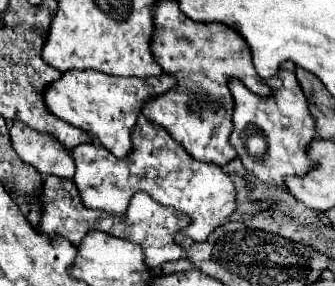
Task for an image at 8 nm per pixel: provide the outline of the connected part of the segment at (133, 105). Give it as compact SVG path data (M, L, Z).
M66 71L62 77L54 83L50 83L44 91L44 103L52 115L56 115L62 121L68 121L70 125L84 129L86 133L92 133L98 137L98 141L116 157L128 155L132 149L130 145L130 131L136 125L136 119L140 115L142 103L150 97L156 97L176 85L176 79L162 73L156 77L112 77L104 75L100 71Z

